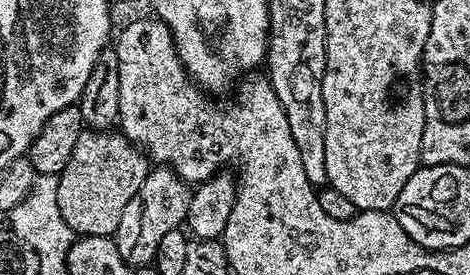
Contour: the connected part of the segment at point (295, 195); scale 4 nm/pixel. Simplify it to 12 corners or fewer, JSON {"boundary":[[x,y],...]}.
{"boundary":[[170,28],[119,35],[122,130],[188,184],[236,159],[227,251],[420,251],[387,211],[331,217],[270,78],[232,103]]}

